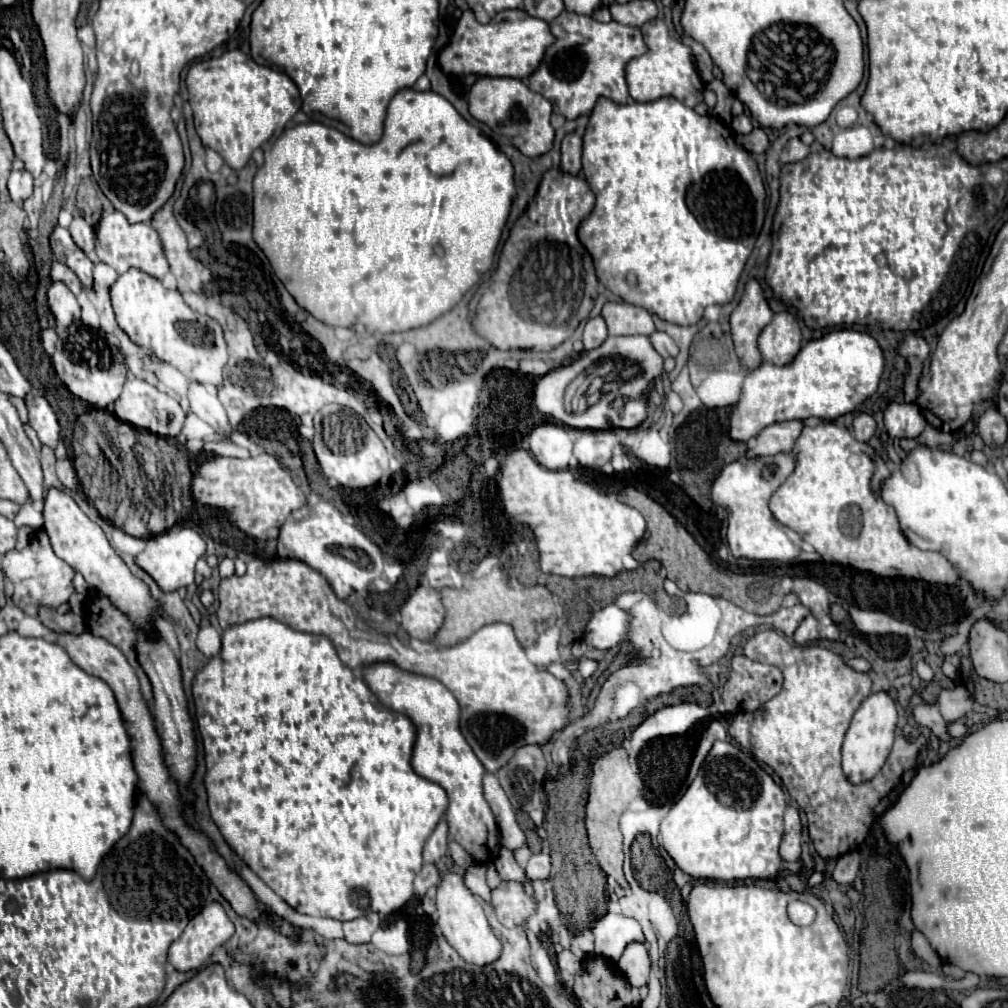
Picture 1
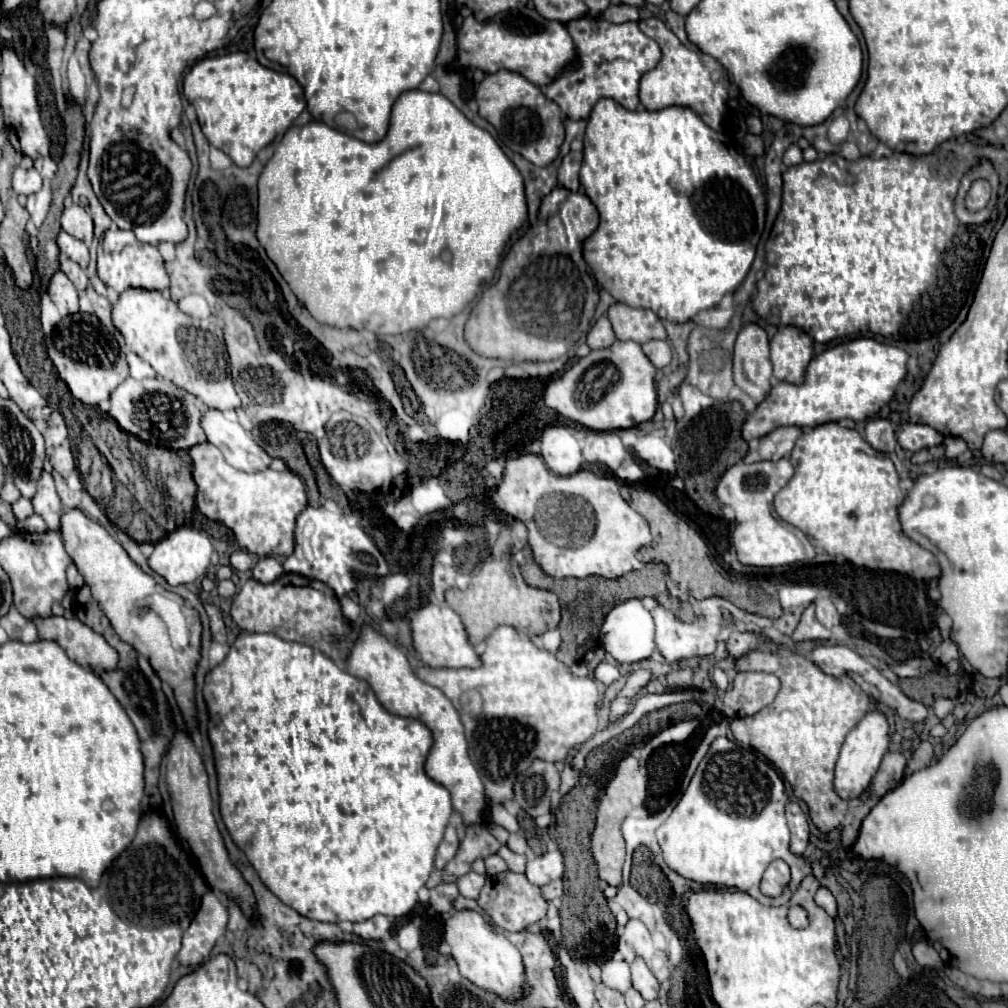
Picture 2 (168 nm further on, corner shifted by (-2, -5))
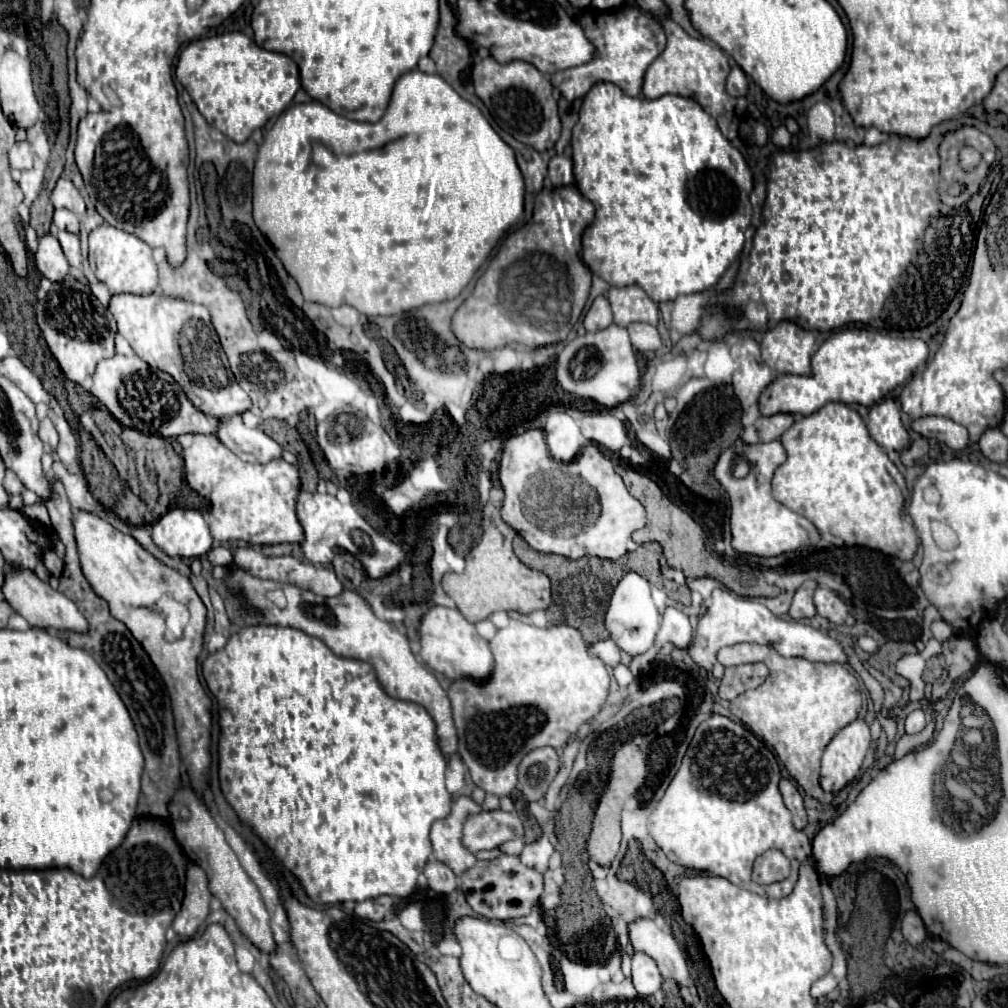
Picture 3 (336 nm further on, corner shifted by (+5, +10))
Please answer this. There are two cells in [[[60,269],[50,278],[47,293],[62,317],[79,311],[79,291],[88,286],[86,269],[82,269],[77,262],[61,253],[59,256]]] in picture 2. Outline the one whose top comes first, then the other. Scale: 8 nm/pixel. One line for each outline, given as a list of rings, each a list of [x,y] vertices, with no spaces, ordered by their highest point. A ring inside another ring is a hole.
[[[61,253],[59,258],[60,270],[64,272],[65,276],[68,276],[69,280],[74,284],[74,287],[76,287],[78,291],[86,289],[88,286],[86,269],[82,269],[77,262],[71,260],[71,258],[64,253]]]
[[[60,269],[50,278],[47,293],[62,317],[79,311],[79,291]]]

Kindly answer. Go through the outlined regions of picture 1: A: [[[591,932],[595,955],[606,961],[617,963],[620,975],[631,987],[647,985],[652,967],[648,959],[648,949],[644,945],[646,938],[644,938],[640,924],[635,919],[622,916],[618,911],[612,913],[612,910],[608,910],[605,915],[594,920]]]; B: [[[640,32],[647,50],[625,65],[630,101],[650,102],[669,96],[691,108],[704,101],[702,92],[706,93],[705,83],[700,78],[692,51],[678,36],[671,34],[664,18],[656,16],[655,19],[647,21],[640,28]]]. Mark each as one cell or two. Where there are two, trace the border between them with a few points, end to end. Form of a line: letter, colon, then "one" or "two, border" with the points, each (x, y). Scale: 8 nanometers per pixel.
A: two, border (643, 943), (641, 941), (632, 941), (622, 951), (617, 962)
B: one

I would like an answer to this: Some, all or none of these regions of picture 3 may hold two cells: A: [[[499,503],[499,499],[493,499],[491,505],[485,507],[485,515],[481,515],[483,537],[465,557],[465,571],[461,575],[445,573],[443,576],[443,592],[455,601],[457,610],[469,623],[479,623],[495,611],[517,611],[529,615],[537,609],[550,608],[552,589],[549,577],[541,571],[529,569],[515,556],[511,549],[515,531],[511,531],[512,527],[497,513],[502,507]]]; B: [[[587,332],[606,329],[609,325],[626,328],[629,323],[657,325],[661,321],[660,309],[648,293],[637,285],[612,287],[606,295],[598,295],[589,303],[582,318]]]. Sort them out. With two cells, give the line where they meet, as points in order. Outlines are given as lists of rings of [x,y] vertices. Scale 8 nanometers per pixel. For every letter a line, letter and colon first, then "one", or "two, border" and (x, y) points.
A: one
B: two, border (606, 295), (611, 309), (614, 323)

